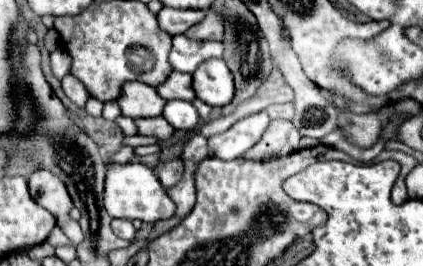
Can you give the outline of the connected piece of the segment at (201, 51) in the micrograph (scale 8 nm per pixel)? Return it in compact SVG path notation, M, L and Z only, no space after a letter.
M176 34L170 50L170 64L178 72L194 72L208 58L222 58L224 46L216 40L190 40L184 34Z

